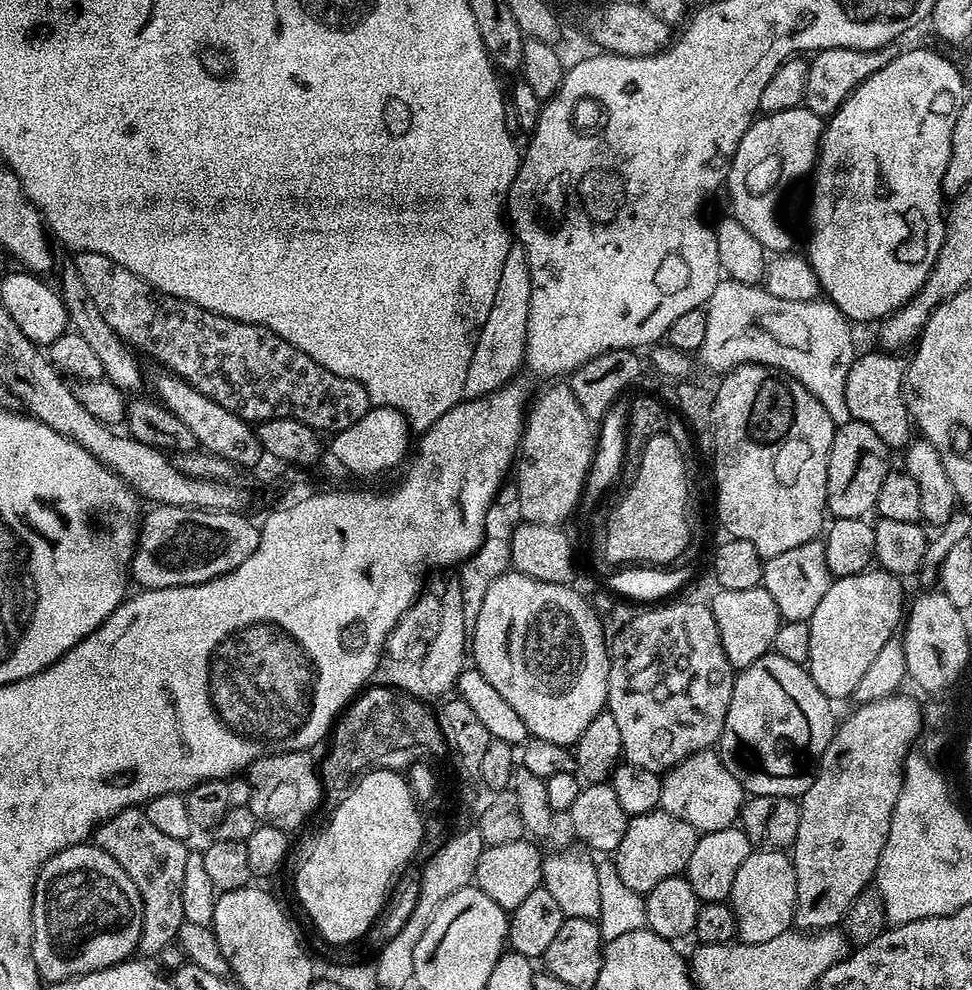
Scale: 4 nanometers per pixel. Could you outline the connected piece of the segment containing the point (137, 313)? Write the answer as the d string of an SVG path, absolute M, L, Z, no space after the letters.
M77 252L74 263L86 286L86 294L90 294L90 302L98 306L98 314L106 318L110 330L114 330L118 338L122 338L137 353L145 352L150 359L157 360L161 369L190 382L198 394L206 394L206 398L218 402L218 406L226 406L230 414L238 414L238 418L253 426L274 418L294 418L321 434L335 434L353 426L373 407L372 399L361 384L349 376L339 376L326 370L326 366L314 362L310 354L302 354L302 350L290 346L286 338L274 334L274 330L266 326L226 318L189 300L157 292L145 280L138 278L138 274L130 274L130 270L126 270L126 266L118 266L114 258L106 258L106 254Z

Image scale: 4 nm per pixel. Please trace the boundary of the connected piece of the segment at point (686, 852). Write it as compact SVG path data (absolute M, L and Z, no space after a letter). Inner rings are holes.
M657 810L633 816L614 853L618 878L622 878L623 884L630 886L630 890L646 894L665 878L683 873L690 862L690 854L694 854L697 839L697 830L690 826L690 822L682 822L682 818L674 818L674 814L669 812Z

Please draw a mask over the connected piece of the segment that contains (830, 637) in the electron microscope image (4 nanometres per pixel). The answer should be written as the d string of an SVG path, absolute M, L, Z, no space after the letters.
M883 570L859 572L853 576L842 576L833 579L826 590L822 602L818 602L818 610L814 610L810 626L810 658L807 662L808 672L814 678L818 690L826 694L829 700L839 702L843 696L851 697L861 681L863 674L869 669L871 662L881 652L886 640L898 632L906 616L906 600L904 604L904 588L901 577L893 576Z

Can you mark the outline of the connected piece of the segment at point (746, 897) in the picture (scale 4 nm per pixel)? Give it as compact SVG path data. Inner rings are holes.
M753 850L734 878L730 903L736 915L736 935L743 943L767 942L789 931L796 919L796 875L791 855L784 850Z

